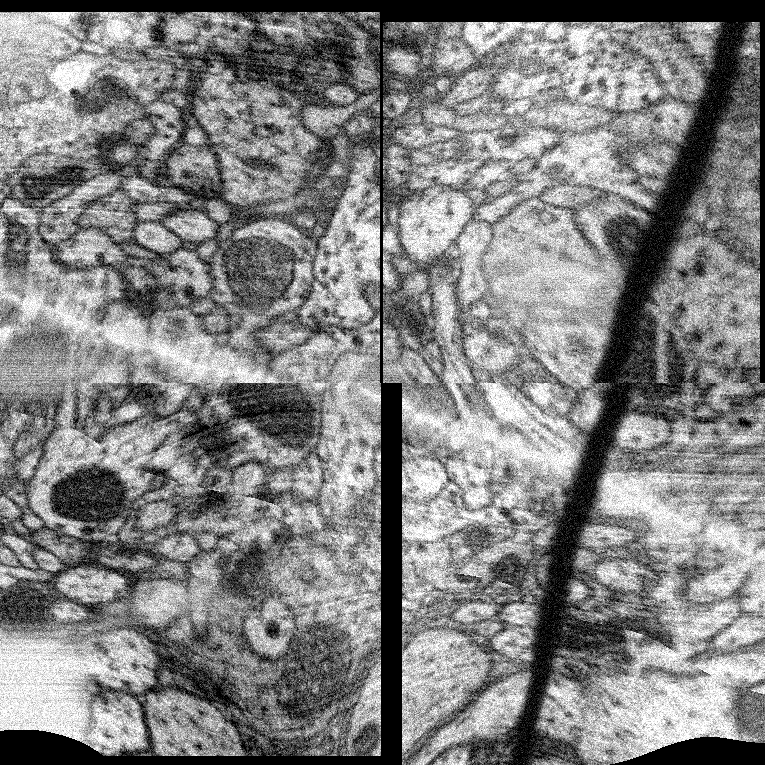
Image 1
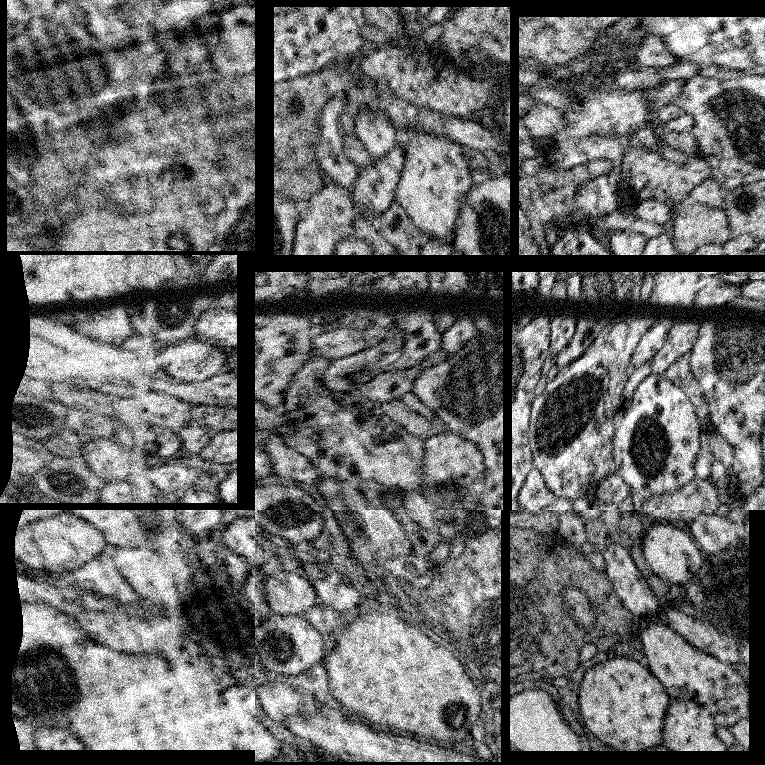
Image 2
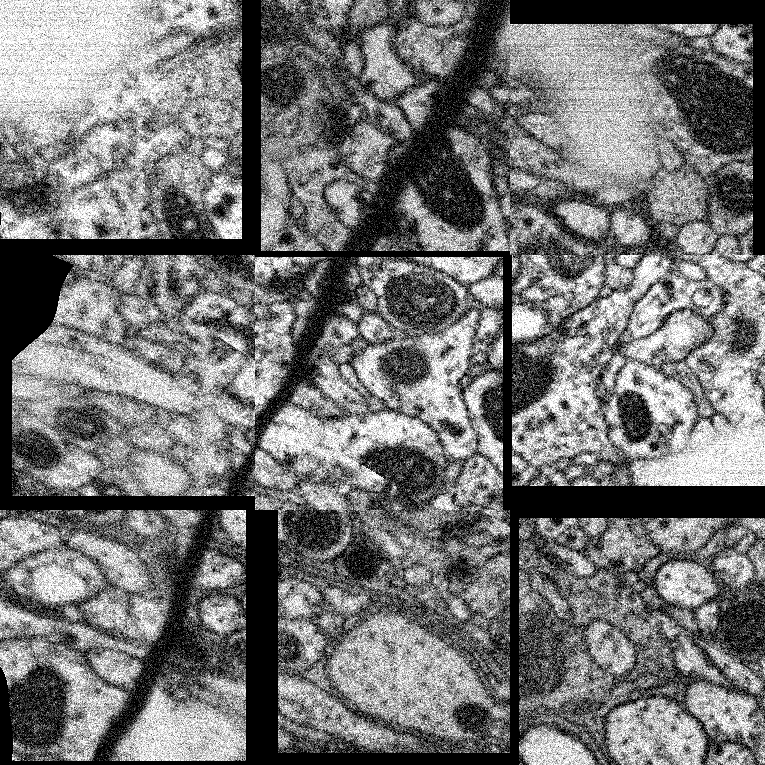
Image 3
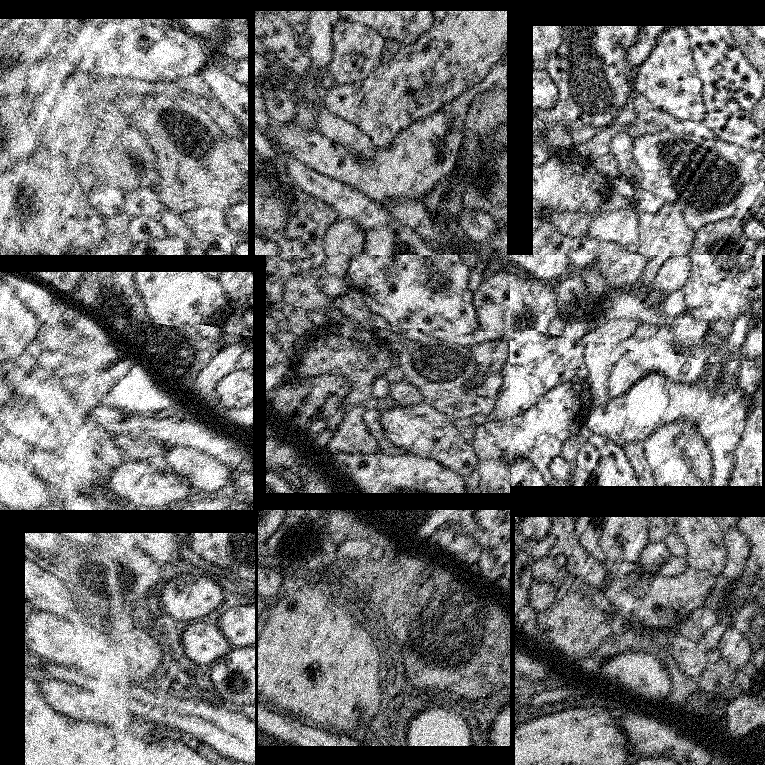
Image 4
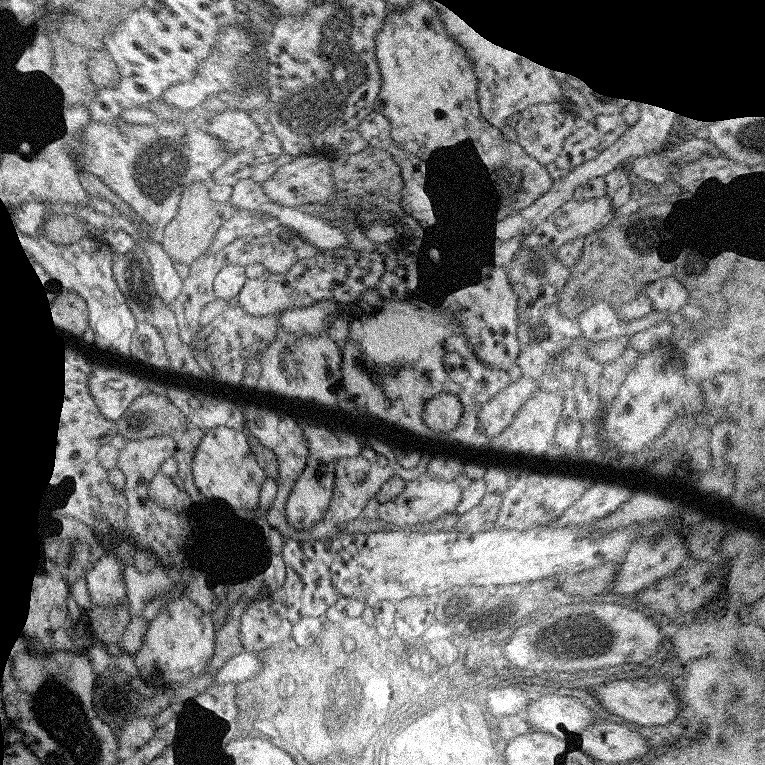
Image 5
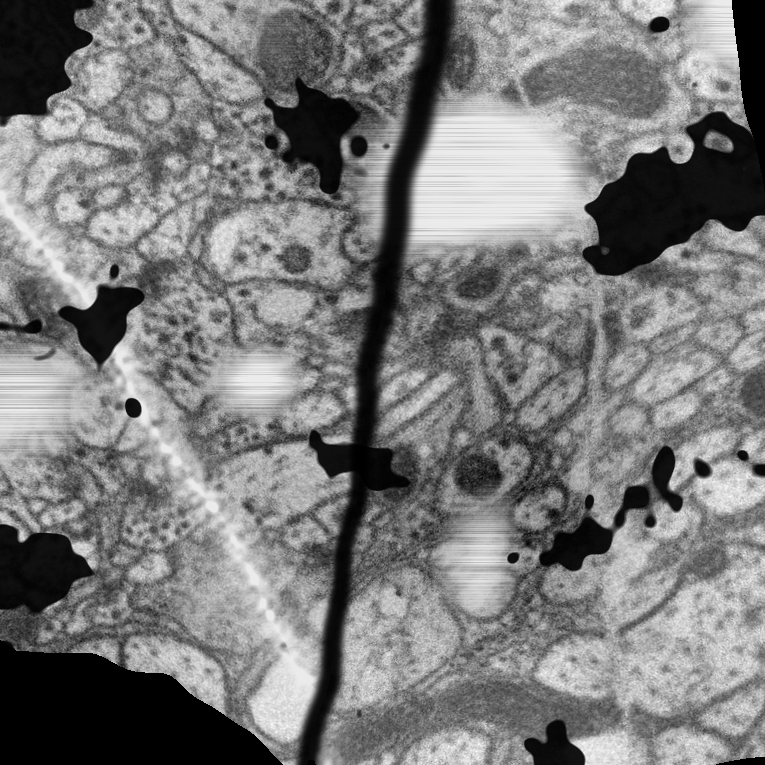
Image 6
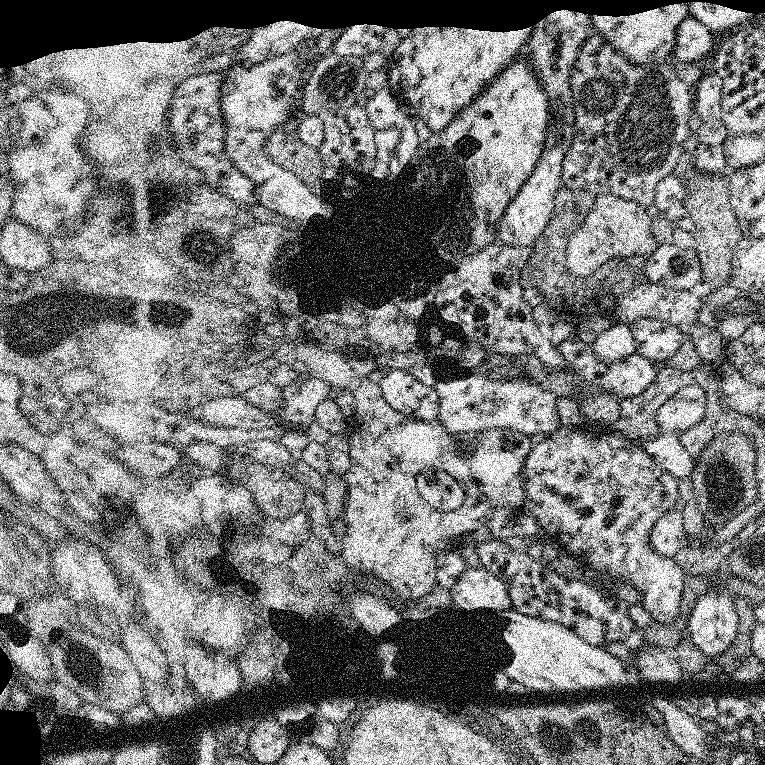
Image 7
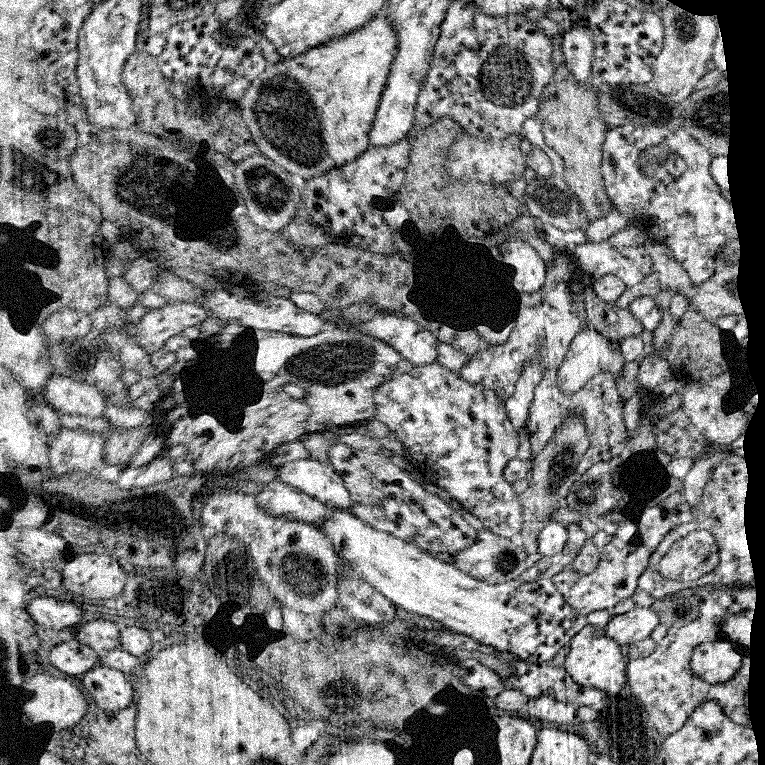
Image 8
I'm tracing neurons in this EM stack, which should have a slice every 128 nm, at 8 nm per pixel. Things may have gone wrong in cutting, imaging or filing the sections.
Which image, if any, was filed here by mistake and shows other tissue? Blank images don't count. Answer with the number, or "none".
none

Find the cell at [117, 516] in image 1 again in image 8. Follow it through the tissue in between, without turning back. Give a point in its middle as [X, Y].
[553, 539]

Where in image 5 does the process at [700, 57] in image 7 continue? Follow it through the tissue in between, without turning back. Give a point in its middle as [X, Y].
[284, 0]

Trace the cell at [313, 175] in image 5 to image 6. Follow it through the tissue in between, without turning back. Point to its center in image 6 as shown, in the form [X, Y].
[102, 78]

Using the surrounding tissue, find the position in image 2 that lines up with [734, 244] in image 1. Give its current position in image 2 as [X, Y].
[69, 207]

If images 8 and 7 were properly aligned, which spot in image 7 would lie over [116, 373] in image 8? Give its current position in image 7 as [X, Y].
[284, 437]

